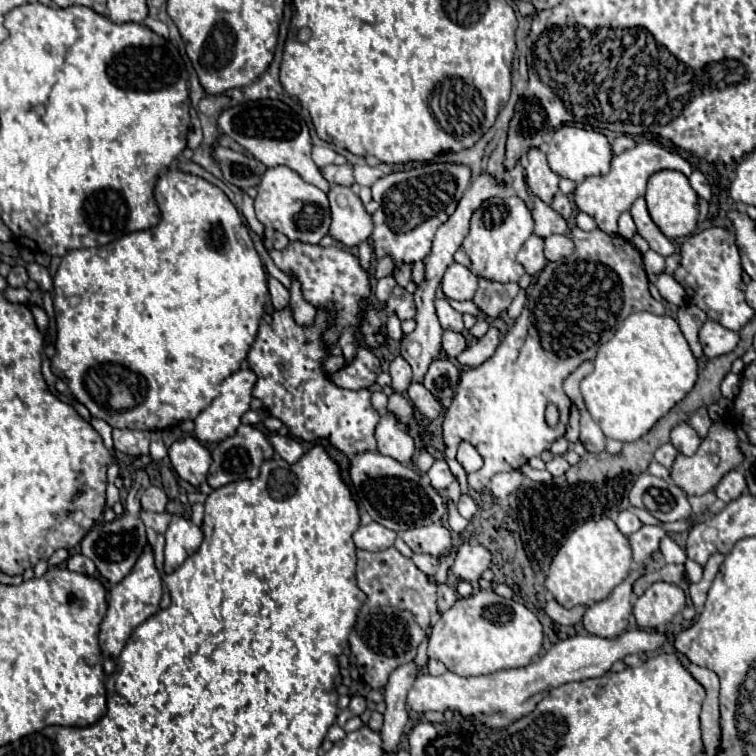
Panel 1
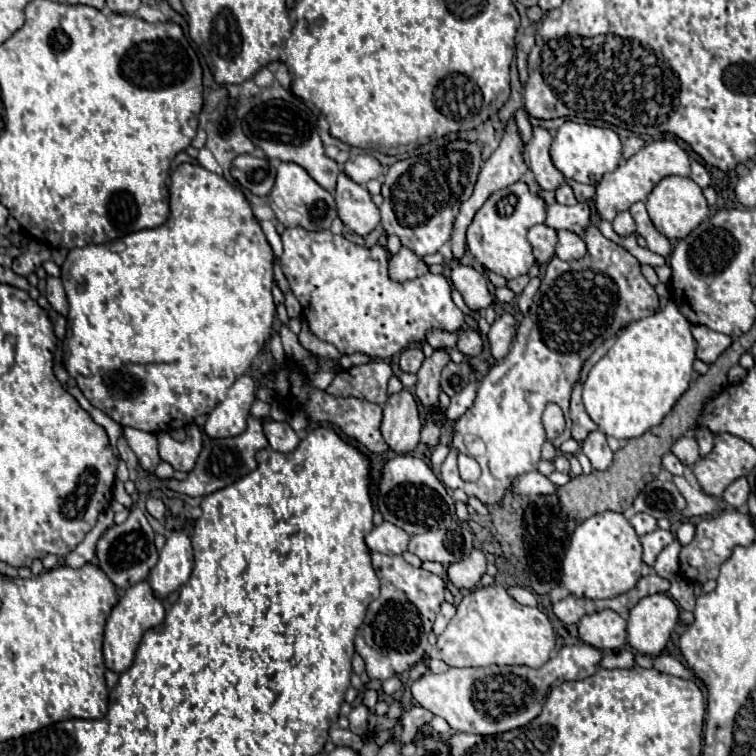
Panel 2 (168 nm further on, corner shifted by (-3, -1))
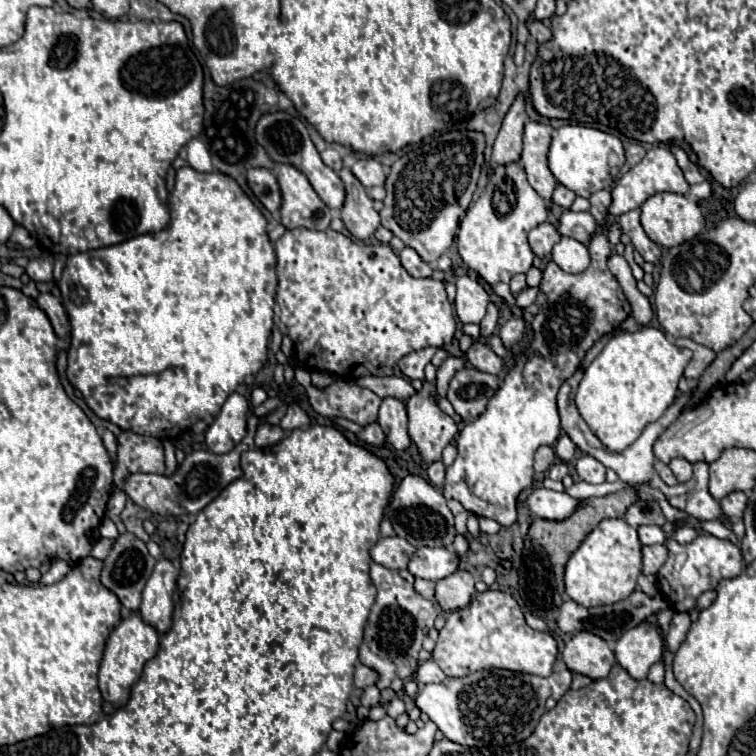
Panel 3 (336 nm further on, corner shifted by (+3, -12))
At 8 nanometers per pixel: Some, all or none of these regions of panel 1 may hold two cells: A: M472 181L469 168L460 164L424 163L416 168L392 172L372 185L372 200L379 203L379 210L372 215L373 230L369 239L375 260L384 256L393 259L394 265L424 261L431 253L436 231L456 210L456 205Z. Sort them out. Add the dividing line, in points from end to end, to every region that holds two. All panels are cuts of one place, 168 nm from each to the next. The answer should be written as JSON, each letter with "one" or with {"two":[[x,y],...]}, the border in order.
{"A":"one"}

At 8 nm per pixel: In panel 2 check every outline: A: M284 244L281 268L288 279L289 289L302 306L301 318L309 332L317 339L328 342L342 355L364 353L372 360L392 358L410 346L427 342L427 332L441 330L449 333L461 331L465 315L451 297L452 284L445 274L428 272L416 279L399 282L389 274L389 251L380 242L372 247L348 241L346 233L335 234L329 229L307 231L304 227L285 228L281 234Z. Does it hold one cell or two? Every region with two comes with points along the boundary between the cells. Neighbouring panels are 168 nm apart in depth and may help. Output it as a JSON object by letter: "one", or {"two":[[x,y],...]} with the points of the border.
{"A":"one"}

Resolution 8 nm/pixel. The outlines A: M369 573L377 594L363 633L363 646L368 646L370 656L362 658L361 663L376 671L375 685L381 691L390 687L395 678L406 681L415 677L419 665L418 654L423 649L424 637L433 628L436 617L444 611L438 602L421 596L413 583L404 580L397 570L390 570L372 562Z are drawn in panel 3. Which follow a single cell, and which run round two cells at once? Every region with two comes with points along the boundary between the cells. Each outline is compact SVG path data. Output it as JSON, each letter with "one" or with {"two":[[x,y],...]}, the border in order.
{"A":"one"}

